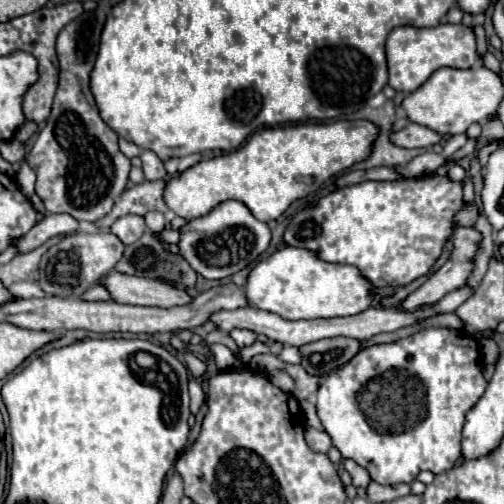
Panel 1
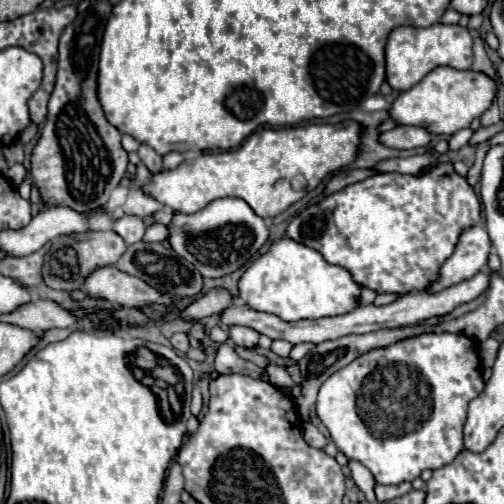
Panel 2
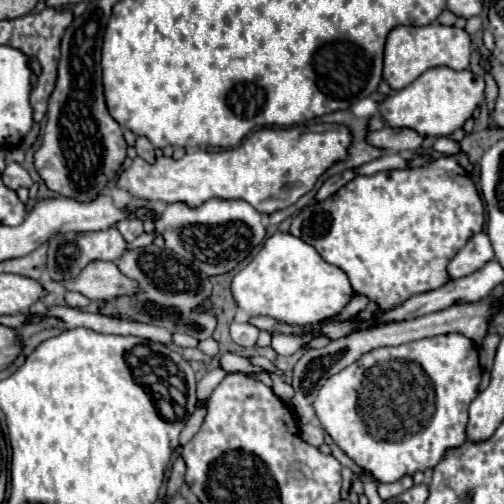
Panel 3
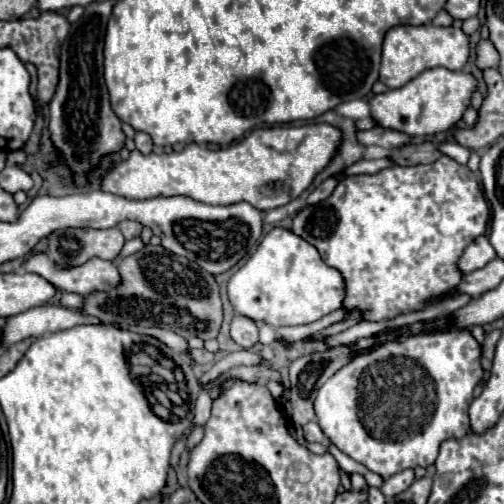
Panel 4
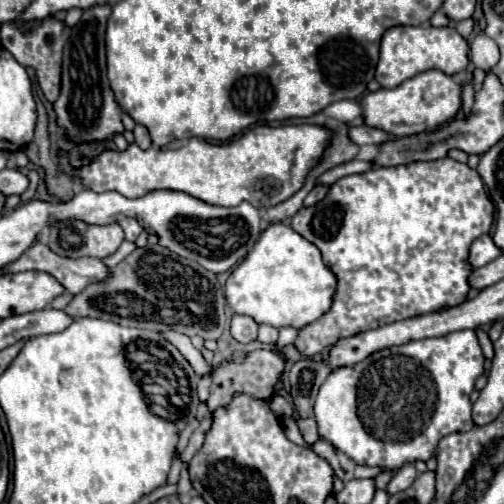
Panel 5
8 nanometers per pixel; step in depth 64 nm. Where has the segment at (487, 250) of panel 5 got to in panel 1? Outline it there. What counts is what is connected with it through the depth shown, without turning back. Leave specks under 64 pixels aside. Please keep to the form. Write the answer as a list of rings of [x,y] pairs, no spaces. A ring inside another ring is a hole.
[[[460,226],[454,234],[450,258],[404,302],[404,310],[416,310],[422,304],[434,304],[444,294],[466,284],[474,270],[474,256],[478,254],[482,234],[474,226]]]

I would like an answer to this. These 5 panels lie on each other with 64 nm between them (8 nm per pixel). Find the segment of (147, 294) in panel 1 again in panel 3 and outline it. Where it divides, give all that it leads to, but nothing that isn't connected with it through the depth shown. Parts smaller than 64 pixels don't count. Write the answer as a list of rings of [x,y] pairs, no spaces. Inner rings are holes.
[[[94,260],[76,276],[76,280],[64,280],[62,284],[66,290],[74,290],[84,294],[90,300],[112,300],[122,294],[136,292],[138,284],[128,280],[114,262]]]

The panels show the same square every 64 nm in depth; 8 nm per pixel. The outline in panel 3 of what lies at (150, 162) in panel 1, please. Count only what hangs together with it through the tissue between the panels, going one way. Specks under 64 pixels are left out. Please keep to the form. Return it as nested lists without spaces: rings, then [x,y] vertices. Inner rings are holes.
[[[138,136],[136,138],[136,152],[138,152],[138,156],[140,158],[144,158],[146,162],[154,162],[154,146],[150,144],[150,140],[148,138],[144,138],[144,136]]]

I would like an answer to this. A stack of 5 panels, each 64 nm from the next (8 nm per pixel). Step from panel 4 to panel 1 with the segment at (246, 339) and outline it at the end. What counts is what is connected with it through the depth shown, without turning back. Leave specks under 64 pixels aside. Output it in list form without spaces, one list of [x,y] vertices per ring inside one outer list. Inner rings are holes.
[[[234,328],[232,332],[230,332],[230,336],[234,338],[234,342],[240,346],[240,348],[244,348],[244,346],[252,346],[254,342],[256,342],[256,334],[252,332],[252,330],[242,330],[242,328]]]

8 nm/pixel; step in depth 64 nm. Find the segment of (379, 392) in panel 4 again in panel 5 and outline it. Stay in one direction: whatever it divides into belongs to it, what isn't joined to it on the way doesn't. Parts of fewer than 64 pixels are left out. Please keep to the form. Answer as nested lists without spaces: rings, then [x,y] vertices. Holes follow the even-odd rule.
[[[474,330],[450,332],[440,338],[414,340],[404,346],[374,352],[356,366],[334,370],[320,386],[314,402],[314,416],[318,422],[320,438],[330,440],[336,450],[350,456],[356,464],[398,470],[406,462],[428,460],[434,454],[440,438],[452,432],[472,430],[472,402],[468,396],[482,372],[484,354]]]

